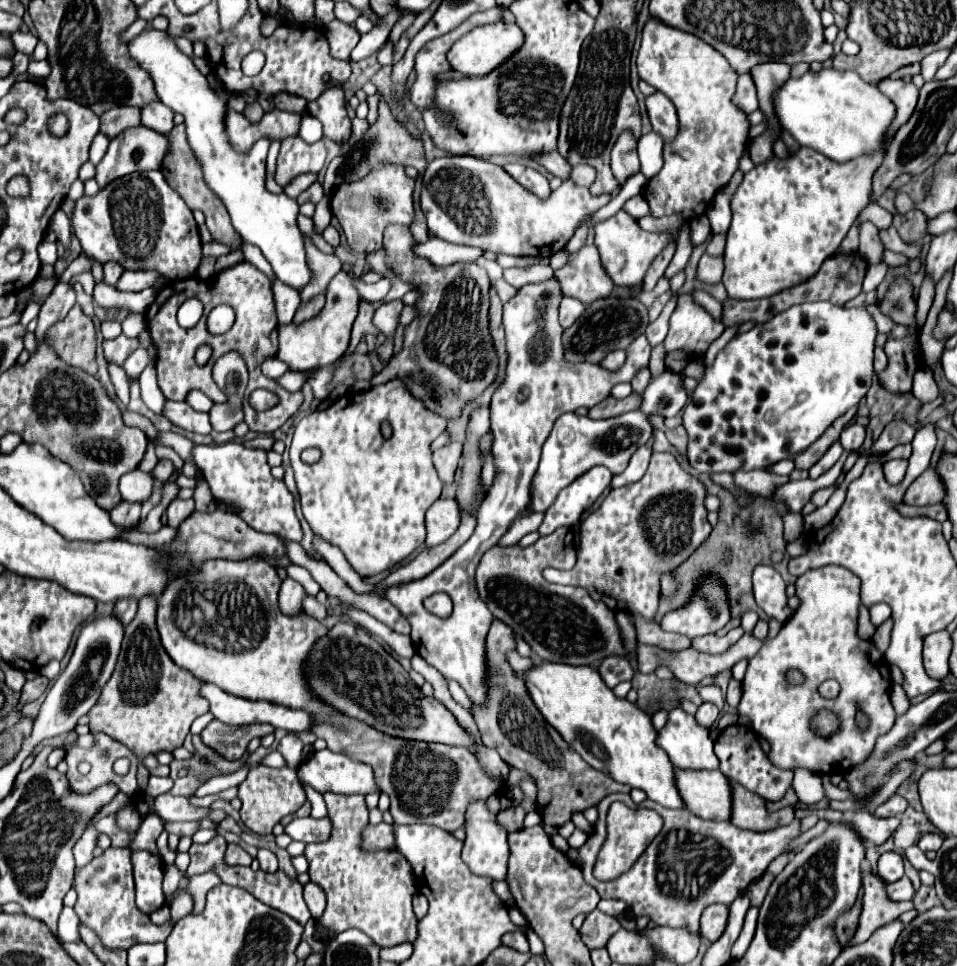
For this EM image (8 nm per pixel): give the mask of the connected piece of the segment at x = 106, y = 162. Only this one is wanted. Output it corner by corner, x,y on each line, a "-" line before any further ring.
128,128
128,132
122,132
116,136
116,140
110,142
106,156
100,160
96,166
96,182
100,188
108,186
112,180
132,174
132,172
142,172
142,170
160,170
160,164
164,160
164,152
168,150
168,138
160,136
158,132
152,132
150,128

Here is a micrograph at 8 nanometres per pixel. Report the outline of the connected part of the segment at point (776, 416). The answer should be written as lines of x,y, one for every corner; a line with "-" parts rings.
816,302
816,304
798,304
792,306
780,314
776,314
772,320
764,322
764,324
756,324
752,330
742,332
738,336
734,336
724,350
720,350
720,354
716,356
712,368
706,368
704,378
698,382
692,398
688,400
686,408
684,408
684,416
682,416
682,424
688,432
688,448
686,448
686,458
690,462
690,466
698,472
698,474
716,474
716,472
736,472
736,470
764,470
784,458
792,458
800,452
804,452
810,444
814,444
824,432
826,428
840,418
846,410
850,410
852,406
856,406
868,392
872,378
874,378
874,338
876,338
876,324
872,314
866,312
866,306
858,306
858,308
836,308
834,304
824,304
824,302

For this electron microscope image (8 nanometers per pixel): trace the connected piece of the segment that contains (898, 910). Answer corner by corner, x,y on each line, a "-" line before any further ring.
874,874
864,876
862,888
864,888
862,912
860,912
858,928
856,928
854,936
850,938
848,946
866,942
878,928
894,922
900,914
904,914
906,910
912,910
912,908
914,908
912,902
892,904
892,902
888,900
886,892
884,892
884,882
880,882

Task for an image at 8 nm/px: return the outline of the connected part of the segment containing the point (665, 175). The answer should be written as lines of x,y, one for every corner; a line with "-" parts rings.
650,18
644,24
636,66
638,76
666,94
678,114
678,134
672,142
664,142
664,166
648,180
642,192
650,206
650,216
680,214
698,218
706,212
714,194
730,182
748,144
750,126
746,114
730,104
738,74
710,44
658,18

